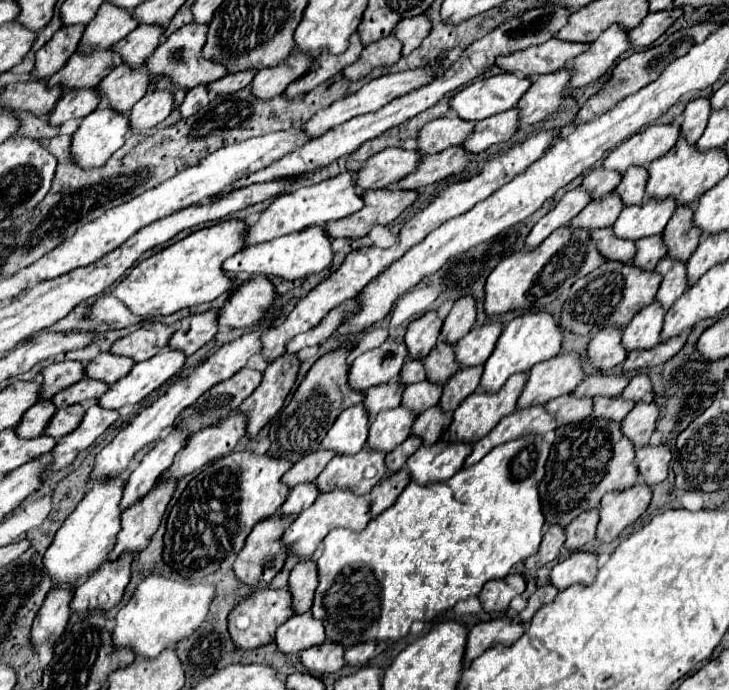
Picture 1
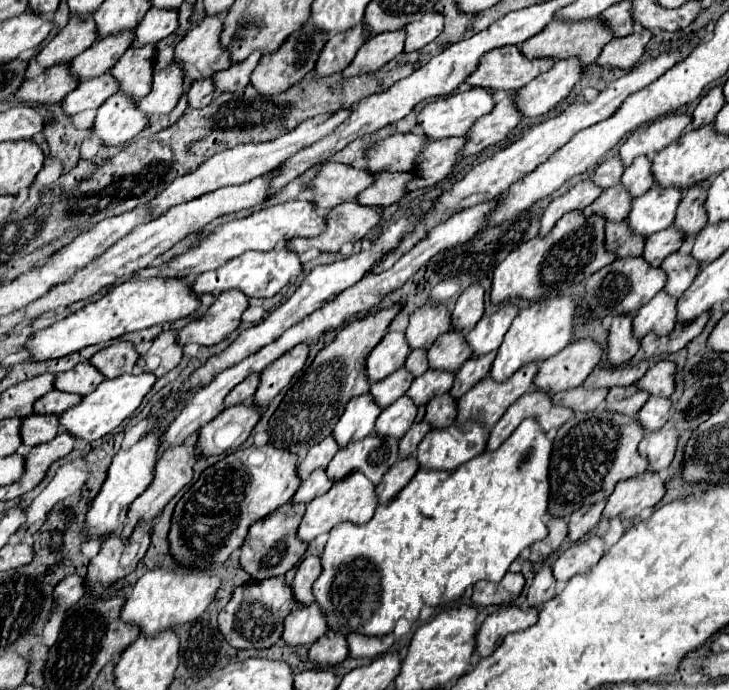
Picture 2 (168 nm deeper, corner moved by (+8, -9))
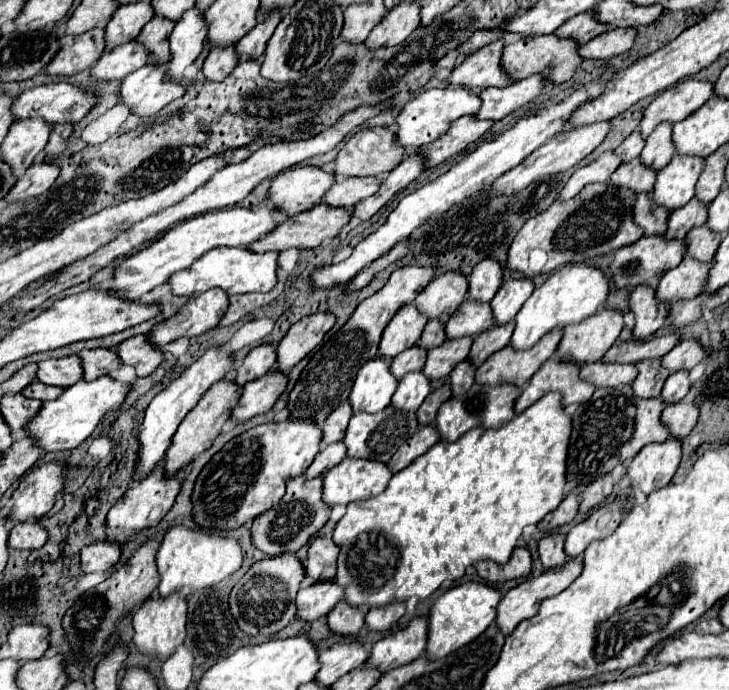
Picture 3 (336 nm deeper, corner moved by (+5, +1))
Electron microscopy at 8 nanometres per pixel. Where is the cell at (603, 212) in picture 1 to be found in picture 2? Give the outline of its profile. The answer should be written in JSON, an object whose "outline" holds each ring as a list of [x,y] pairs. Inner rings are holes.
{"outline":[[[615,184],[611,188],[603,190],[603,194],[583,212],[585,212],[585,216],[603,214],[611,222],[621,222],[631,212],[631,200],[633,198],[631,198],[631,194],[627,194],[623,184]]]}

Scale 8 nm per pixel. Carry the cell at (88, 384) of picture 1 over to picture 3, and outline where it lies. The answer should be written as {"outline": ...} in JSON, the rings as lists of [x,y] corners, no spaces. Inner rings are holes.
{"outline":[[[34,382],[22,394],[36,398],[36,400],[42,400],[42,402],[48,402],[48,400],[56,400],[62,392],[64,392],[64,388],[60,388],[60,386],[46,386],[42,382]]]}

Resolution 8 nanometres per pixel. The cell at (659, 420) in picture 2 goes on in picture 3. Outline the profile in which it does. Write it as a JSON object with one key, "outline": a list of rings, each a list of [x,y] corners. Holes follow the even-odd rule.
{"outline":[[[680,370],[680,372],[668,376],[668,380],[664,382],[664,388],[660,392],[660,398],[664,400],[664,404],[676,404],[686,396],[688,390],[690,390],[688,372]]]}

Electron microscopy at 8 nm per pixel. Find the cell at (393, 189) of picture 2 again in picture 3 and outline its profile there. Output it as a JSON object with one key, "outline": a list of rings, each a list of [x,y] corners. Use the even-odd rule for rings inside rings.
{"outline":[[[372,176],[342,178],[324,196],[324,202],[328,202],[330,206],[354,208],[354,204],[358,204],[360,200],[376,194],[380,185],[381,181]]]}

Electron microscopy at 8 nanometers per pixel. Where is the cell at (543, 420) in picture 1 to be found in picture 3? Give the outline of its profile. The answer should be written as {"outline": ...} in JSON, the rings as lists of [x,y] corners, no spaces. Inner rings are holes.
{"outline":[[[558,358],[546,360],[540,370],[530,378],[520,396],[514,402],[514,414],[522,414],[528,406],[540,400],[548,392],[558,392],[562,396],[562,406],[570,406],[574,402],[590,400],[596,388],[578,378],[578,368],[574,364],[560,362]]]}

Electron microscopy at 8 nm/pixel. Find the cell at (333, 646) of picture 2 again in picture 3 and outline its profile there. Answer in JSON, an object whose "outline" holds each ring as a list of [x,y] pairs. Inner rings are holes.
{"outline":[[[338,602],[336,608],[328,614],[328,628],[340,636],[358,636],[364,626],[366,608],[350,608],[346,602]]]}

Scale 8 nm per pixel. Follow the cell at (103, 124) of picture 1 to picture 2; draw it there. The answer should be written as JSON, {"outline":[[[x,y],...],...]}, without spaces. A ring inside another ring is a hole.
{"outline":[[[119,90],[97,110],[97,118],[91,132],[111,146],[129,142],[143,128],[149,126],[147,114],[139,114],[139,110],[135,110],[135,104],[137,100]]]}

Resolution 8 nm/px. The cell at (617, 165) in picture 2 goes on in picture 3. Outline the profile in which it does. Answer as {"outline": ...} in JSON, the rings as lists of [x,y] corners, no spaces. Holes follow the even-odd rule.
{"outline":[[[634,130],[634,132],[632,132],[632,134],[630,134],[614,152],[620,156],[622,162],[630,162],[630,160],[634,160],[634,158],[640,156],[642,148],[644,148],[644,140],[642,140],[640,132]]]}

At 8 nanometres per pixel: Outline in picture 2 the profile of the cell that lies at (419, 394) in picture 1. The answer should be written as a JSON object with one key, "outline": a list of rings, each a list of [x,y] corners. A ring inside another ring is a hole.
{"outline":[[[429,368],[425,374],[421,374],[419,378],[413,380],[407,396],[411,396],[417,406],[427,404],[431,398],[449,392],[453,386],[453,378],[455,378],[455,374],[443,374],[439,370]]]}

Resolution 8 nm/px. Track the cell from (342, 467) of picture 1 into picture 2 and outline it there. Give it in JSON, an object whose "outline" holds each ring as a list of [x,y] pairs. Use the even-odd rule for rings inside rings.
{"outline":[[[369,434],[351,446],[339,448],[327,466],[327,476],[331,480],[341,480],[351,472],[363,472],[373,484],[399,460],[399,438],[383,438],[379,434]]]}

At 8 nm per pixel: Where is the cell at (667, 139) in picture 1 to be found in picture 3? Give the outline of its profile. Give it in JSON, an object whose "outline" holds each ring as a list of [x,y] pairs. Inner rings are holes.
{"outline":[[[682,80],[660,92],[644,110],[640,122],[642,138],[648,138],[660,122],[676,124],[696,112],[712,96],[712,84],[704,80]]]}

